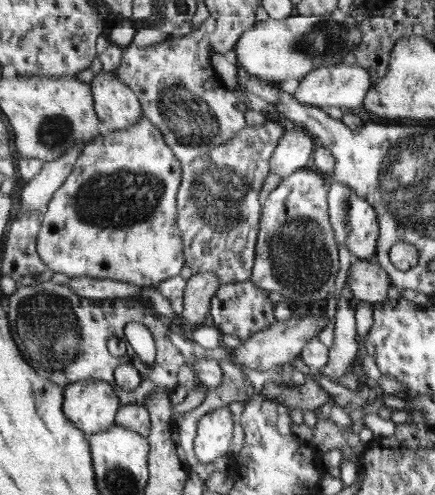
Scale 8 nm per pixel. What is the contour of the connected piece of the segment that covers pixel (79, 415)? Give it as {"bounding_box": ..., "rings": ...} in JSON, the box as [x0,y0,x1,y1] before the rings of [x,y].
{"bounding_box":[63,380,121,440],"rings":[[[84,380],[68,385],[63,404],[64,413],[76,427],[82,429],[90,440],[93,434],[100,433],[117,424],[117,414],[121,402],[114,391],[114,385],[103,380]]]}

